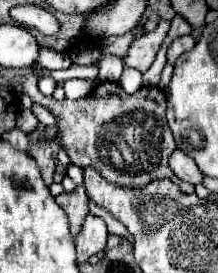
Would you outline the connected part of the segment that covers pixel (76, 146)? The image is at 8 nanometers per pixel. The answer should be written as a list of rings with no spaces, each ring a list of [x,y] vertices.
[[[26,74],[24,92],[32,102],[46,106],[58,120],[60,146],[68,152],[72,164],[98,170],[110,184],[140,188],[152,180],[168,178],[180,186],[184,194],[192,194],[194,186],[174,176],[168,166],[170,154],[176,150],[172,132],[166,124],[166,96],[160,88],[144,86],[136,94],[126,94],[118,82],[102,82],[80,100],[54,100],[40,94],[36,78]]]

